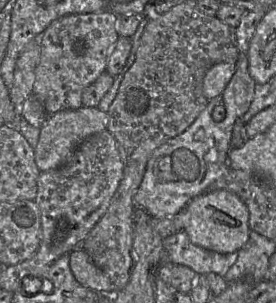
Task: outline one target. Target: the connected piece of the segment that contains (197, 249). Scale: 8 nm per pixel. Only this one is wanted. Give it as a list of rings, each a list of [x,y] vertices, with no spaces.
[[[179,231],[163,239],[165,262],[184,265],[198,275],[215,273],[224,277],[231,266],[237,261],[237,253],[221,254],[191,242],[187,233]]]

